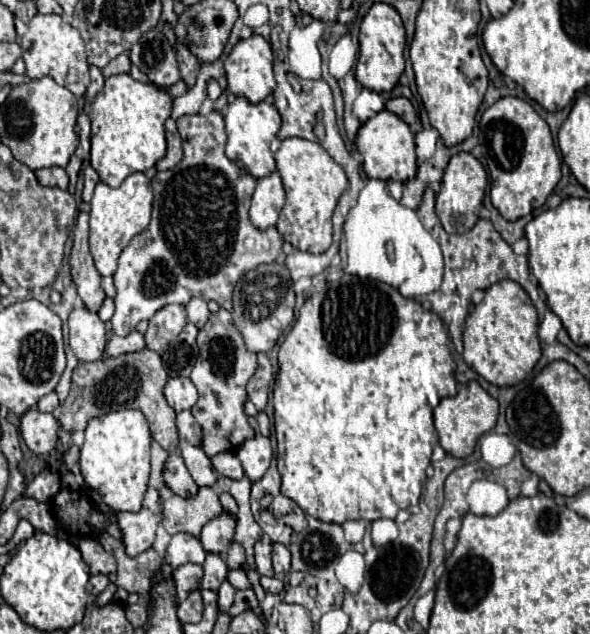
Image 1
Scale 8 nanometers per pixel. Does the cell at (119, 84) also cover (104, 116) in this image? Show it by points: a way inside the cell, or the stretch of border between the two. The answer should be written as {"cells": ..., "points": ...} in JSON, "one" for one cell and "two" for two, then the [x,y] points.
{"cells":"one","points":[[119,99],[117,108]]}

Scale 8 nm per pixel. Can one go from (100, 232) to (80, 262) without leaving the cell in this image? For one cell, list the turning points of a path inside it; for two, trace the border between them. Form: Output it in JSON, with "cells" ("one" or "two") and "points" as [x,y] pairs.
{"cells":"two","points":[[89,214],[90,231],[88,236],[88,242],[90,245],[91,253],[93,254],[95,267],[97,268],[97,271],[102,275],[102,278]]}

